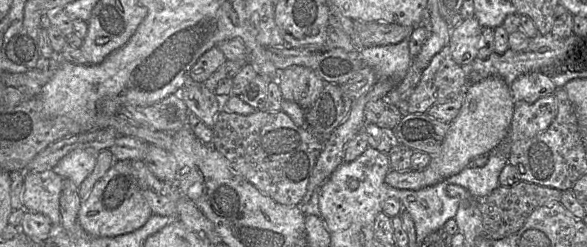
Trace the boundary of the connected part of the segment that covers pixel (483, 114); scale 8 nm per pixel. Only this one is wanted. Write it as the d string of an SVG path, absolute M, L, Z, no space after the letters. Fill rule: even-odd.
M489 76L469 83L464 90L464 100L459 113L449 124L441 149L432 156L429 165L420 171L390 170L385 177L385 183L396 189L419 190L459 173L473 159L489 154L504 140L511 125L514 103L509 85L500 77Z

